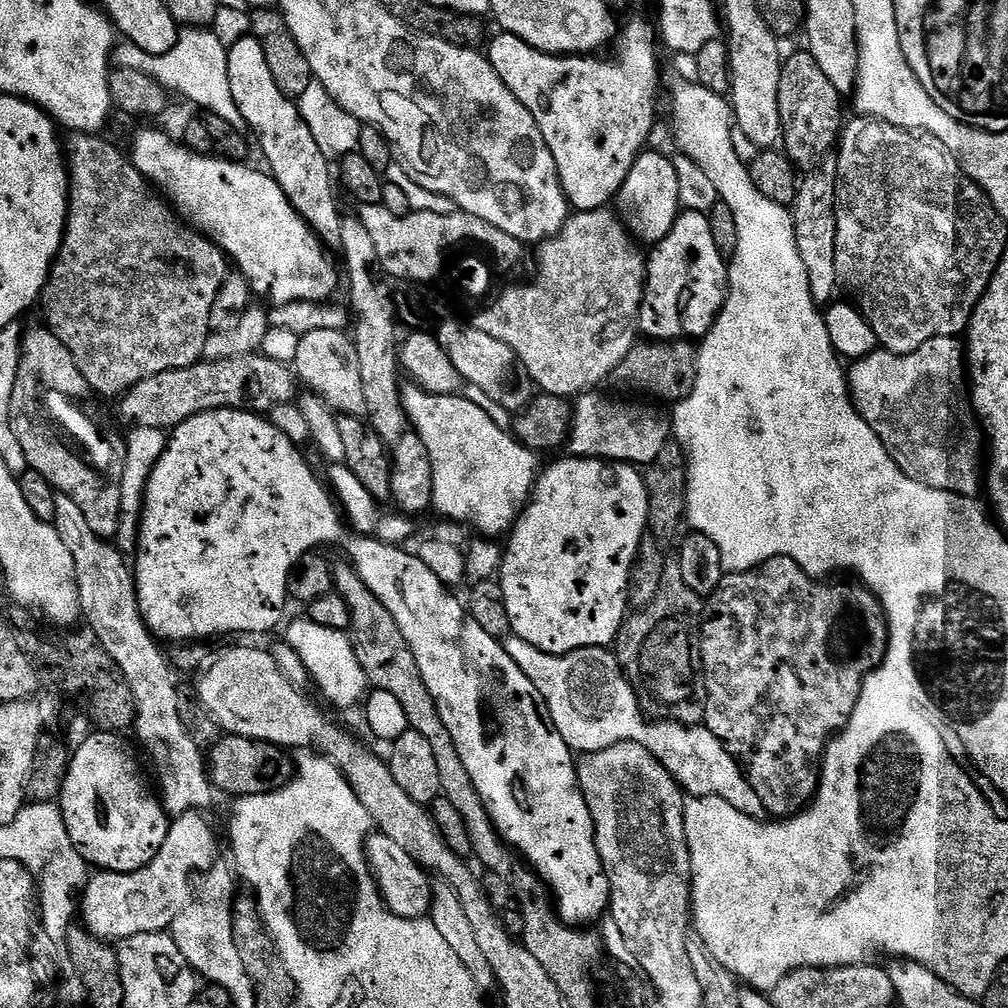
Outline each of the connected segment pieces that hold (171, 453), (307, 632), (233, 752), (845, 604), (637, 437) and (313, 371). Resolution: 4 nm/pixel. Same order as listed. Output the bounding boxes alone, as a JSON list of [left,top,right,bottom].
[[134,408,345,642],[286,618,370,708],[208,735,294,799],[700,556,888,818],[567,390,670,466],[291,330,367,417]]

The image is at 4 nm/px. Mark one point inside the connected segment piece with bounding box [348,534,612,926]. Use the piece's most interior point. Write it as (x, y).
(528, 779)

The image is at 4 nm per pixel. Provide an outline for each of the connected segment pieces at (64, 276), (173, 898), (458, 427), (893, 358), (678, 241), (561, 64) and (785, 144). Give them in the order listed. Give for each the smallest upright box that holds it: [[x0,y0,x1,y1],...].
[[39,134,230,398],[78,812,216,942],[402,382,537,538],[846,336,986,498],[639,211,728,342],[486,16,660,212],[778,50,846,170]]

